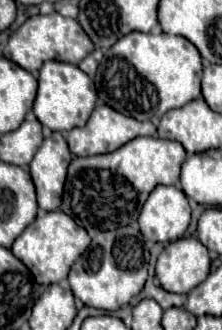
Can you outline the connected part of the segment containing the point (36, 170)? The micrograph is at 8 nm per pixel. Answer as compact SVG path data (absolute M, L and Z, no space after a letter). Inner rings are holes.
M53 132L49 138L43 140L35 158L29 164L41 210L57 210L61 206L61 194L69 162L71 152L61 132Z

